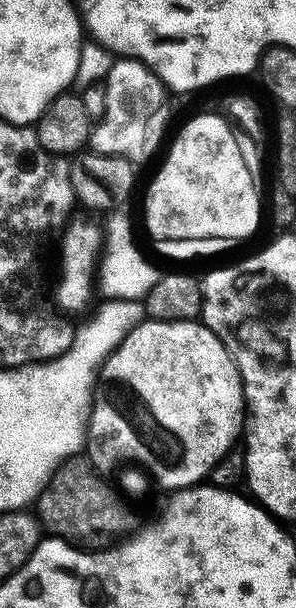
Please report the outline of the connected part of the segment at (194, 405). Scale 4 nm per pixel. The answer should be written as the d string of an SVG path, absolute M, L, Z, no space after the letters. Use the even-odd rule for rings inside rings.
M194 319L173 321L144 320L107 357L106 362L100 368L99 378L102 389L104 386L107 392L107 403L103 407L99 406L99 404L92 407L92 418L87 427L87 442L85 445L87 460L95 470L107 474L107 471L112 468L113 462L129 460L147 469L156 478L159 485L169 488L168 490L176 490L188 488L206 481L210 475L212 466L236 447L235 436L237 434L238 436L240 435L244 427L245 418L243 381L235 359L228 352L226 346L202 322Z

